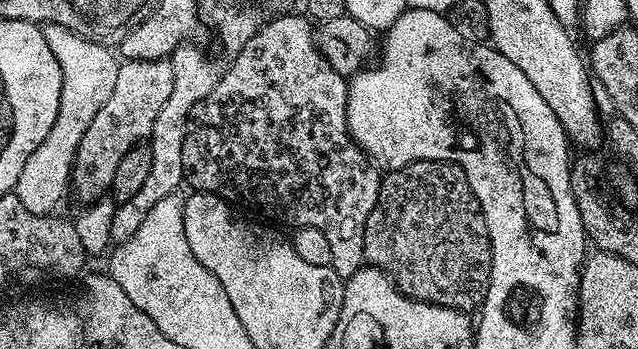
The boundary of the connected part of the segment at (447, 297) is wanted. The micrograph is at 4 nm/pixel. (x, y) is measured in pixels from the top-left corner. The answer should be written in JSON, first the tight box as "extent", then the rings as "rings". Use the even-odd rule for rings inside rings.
{"extent":[363,159,493,313],"rings":[[[420,159],[390,170],[382,178],[375,209],[371,209],[367,217],[363,249],[366,264],[380,269],[409,299],[466,313],[476,312],[485,302],[491,281],[493,250],[479,201],[464,169],[457,163]]]}

